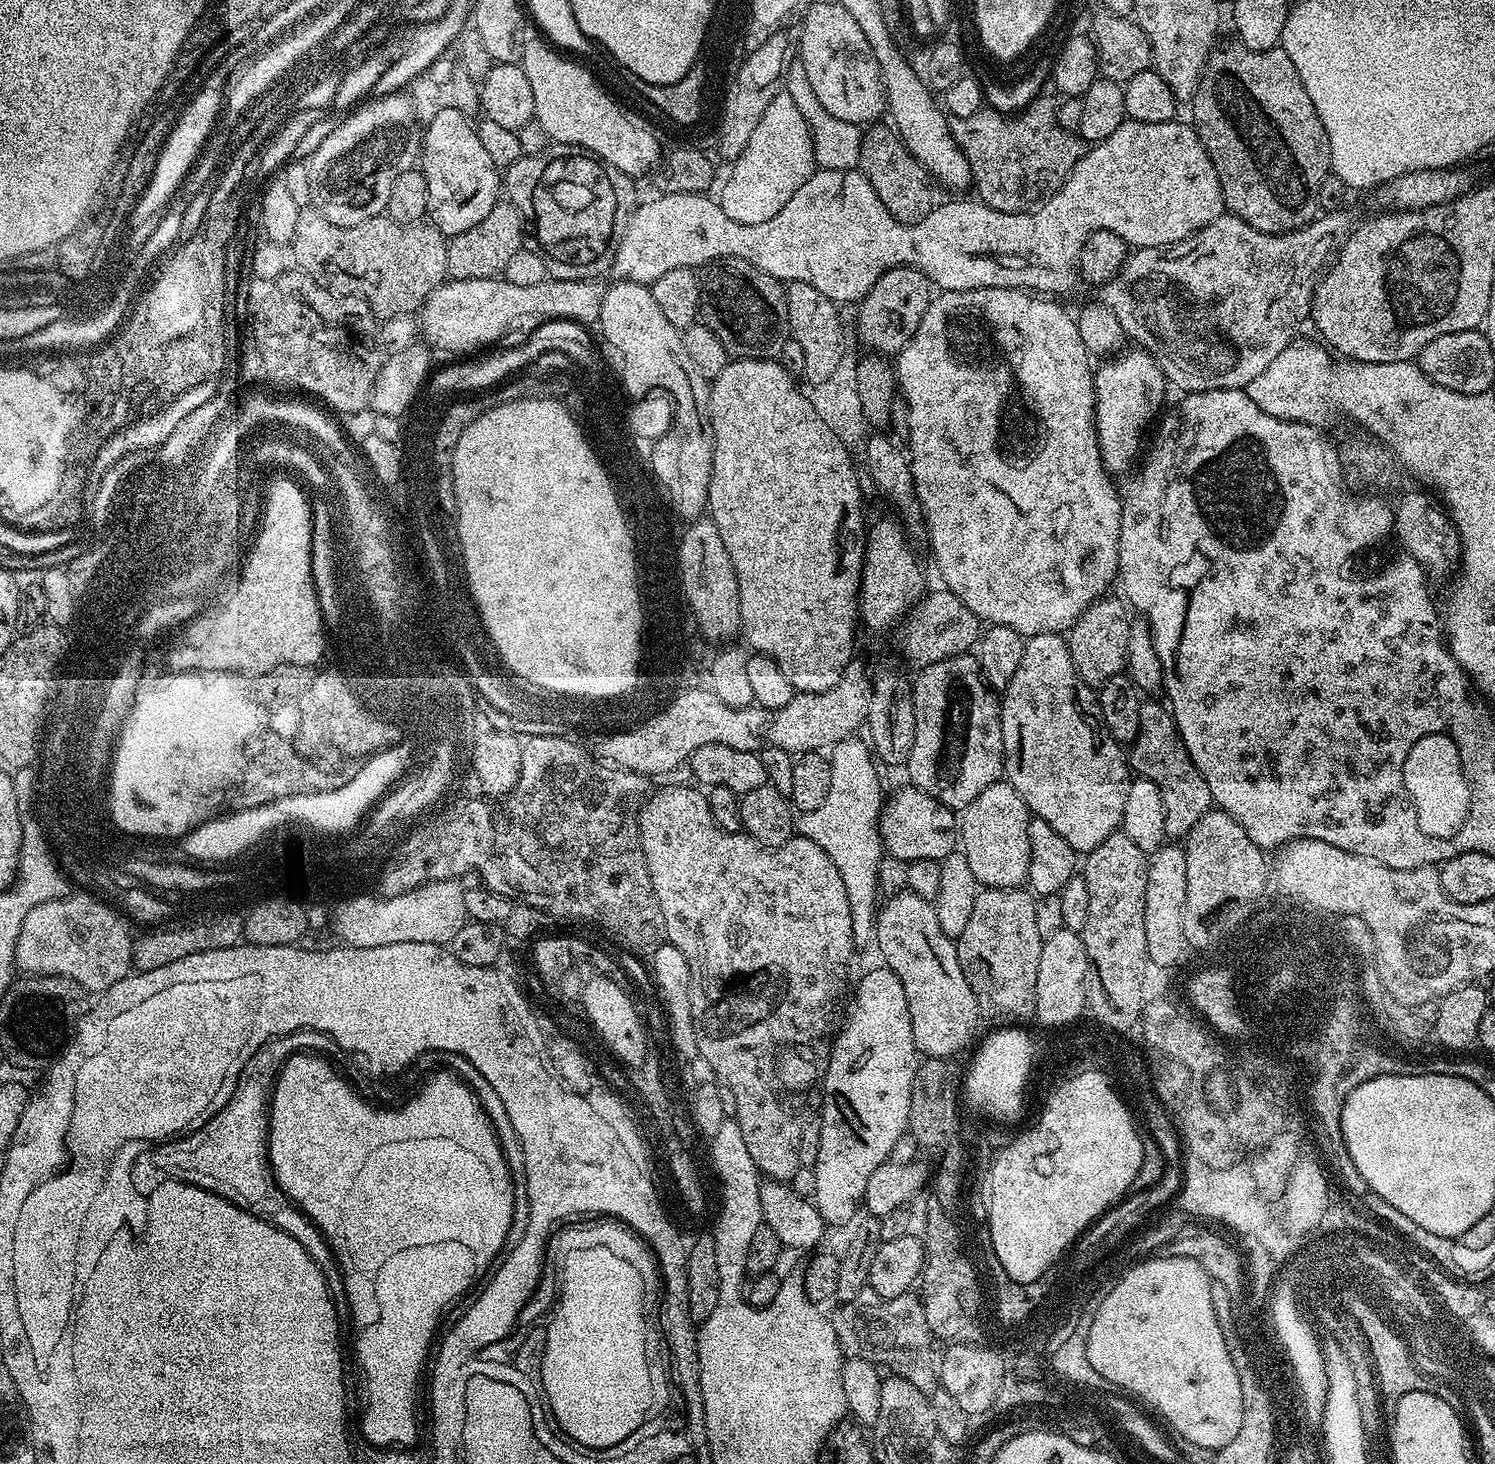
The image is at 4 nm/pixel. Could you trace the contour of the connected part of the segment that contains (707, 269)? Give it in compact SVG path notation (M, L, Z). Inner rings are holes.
M727 256L721 260L711 260L703 265L700 277L700 316L702 323L726 346L729 357L738 360L776 360L782 346L790 338L788 330L788 298L786 288L770 274L758 270L758 266L750 266L742 258Z

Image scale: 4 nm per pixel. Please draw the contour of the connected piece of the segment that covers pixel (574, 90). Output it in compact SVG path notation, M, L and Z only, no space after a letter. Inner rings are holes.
M528 39L519 65L524 69L526 79L530 81L530 87L534 90L535 119L539 120L546 130L549 141L566 144L594 155L605 164L617 168L624 176L639 178L639 176L646 175L652 167L655 169L661 163L662 151L660 152L660 140L652 133L651 126L638 113L623 108L616 100L611 100L607 90L587 72L589 69L583 63L569 58L563 51L553 47L551 43L543 42L544 44L542 44L539 40L541 39Z

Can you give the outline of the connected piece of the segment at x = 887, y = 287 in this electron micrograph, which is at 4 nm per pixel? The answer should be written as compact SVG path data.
M891 268L889 272L881 274L878 282L874 282L874 286L864 295L864 299L859 301L860 313L856 316L856 336L873 353L883 354L888 358L895 357L908 345L910 338L918 330L918 326L933 299L933 285L924 273L919 272L916 268Z

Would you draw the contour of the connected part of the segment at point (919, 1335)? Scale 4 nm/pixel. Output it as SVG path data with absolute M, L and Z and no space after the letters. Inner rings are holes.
M866 1287L853 1300L839 1307L840 1313L834 1316L836 1337L847 1359L865 1360L895 1370L926 1394L937 1387L938 1364L934 1356L932 1360L934 1334L928 1329L924 1301L919 1295L904 1292L898 1298L882 1298L882 1294Z

